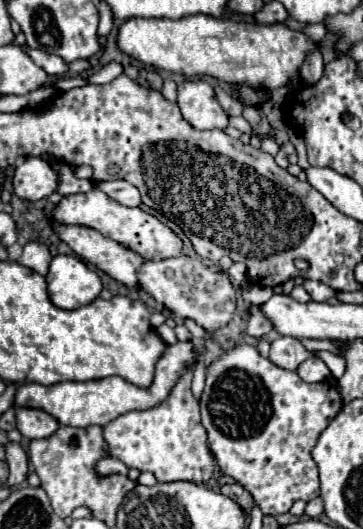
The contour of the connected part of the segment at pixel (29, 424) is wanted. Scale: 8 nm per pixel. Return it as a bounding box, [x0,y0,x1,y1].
[16,409,60,439]

